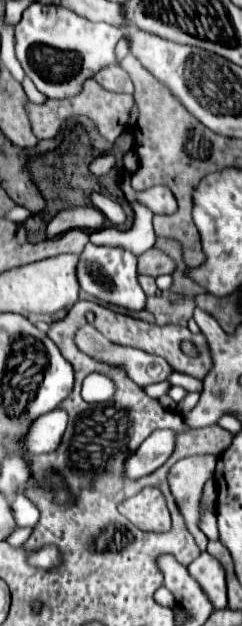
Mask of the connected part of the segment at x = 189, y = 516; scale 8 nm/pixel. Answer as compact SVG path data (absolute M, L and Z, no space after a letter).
M194 455L182 458L168 472L168 484L176 498L176 504L180 506L178 510L184 518L188 532L194 536L202 552L206 550L208 538L198 528L200 498L204 482L214 476L214 466L216 466L216 456Z

